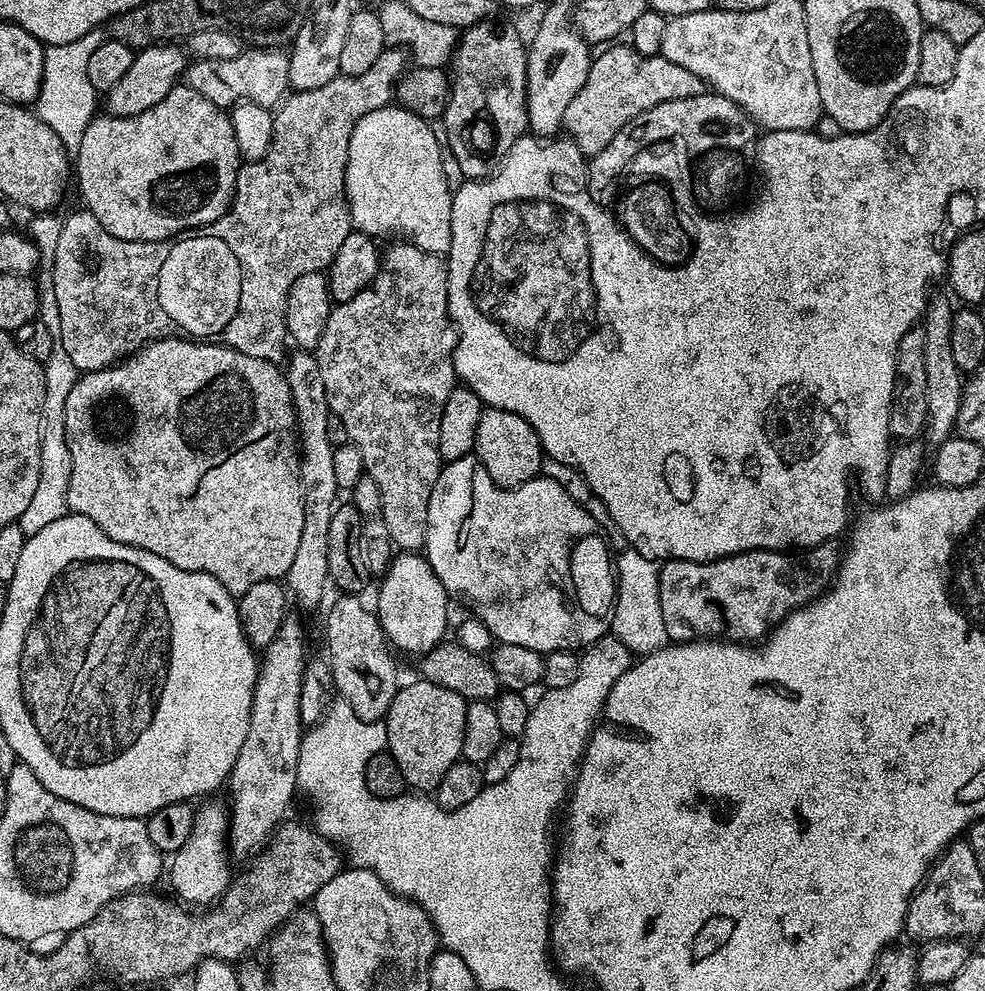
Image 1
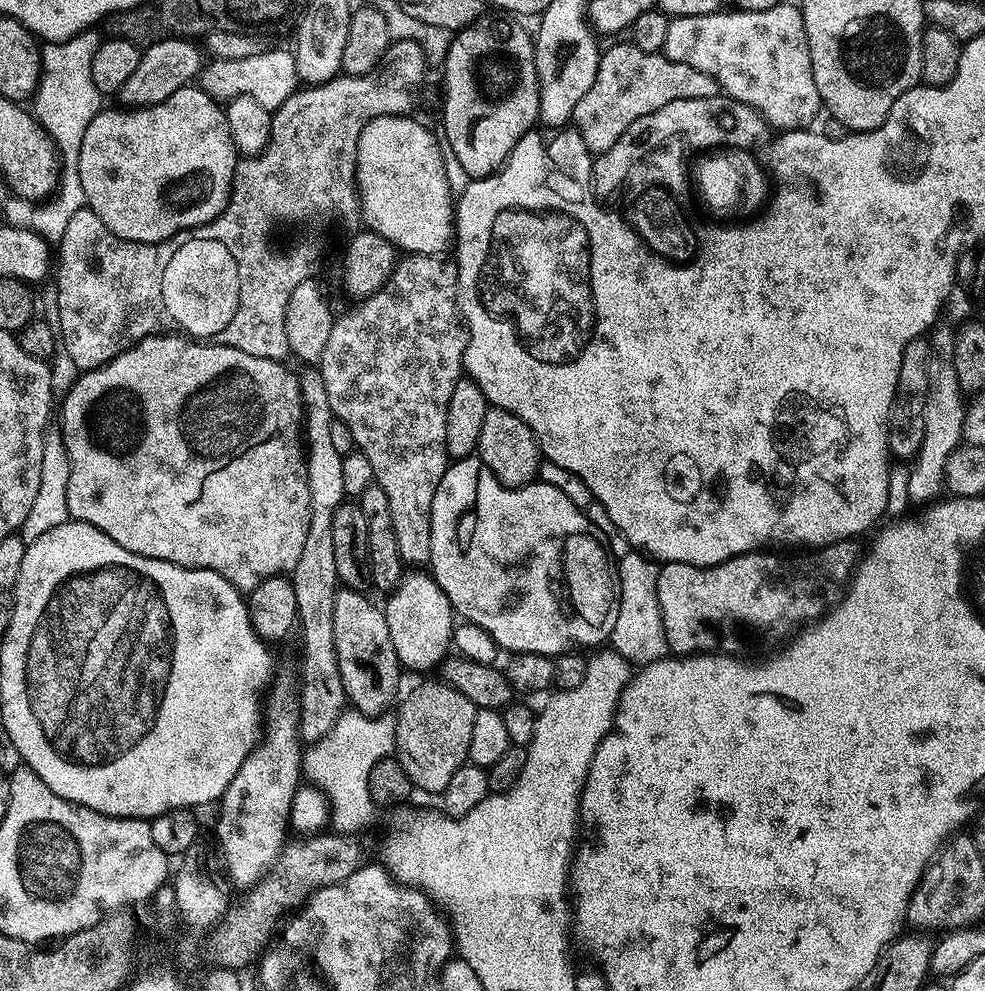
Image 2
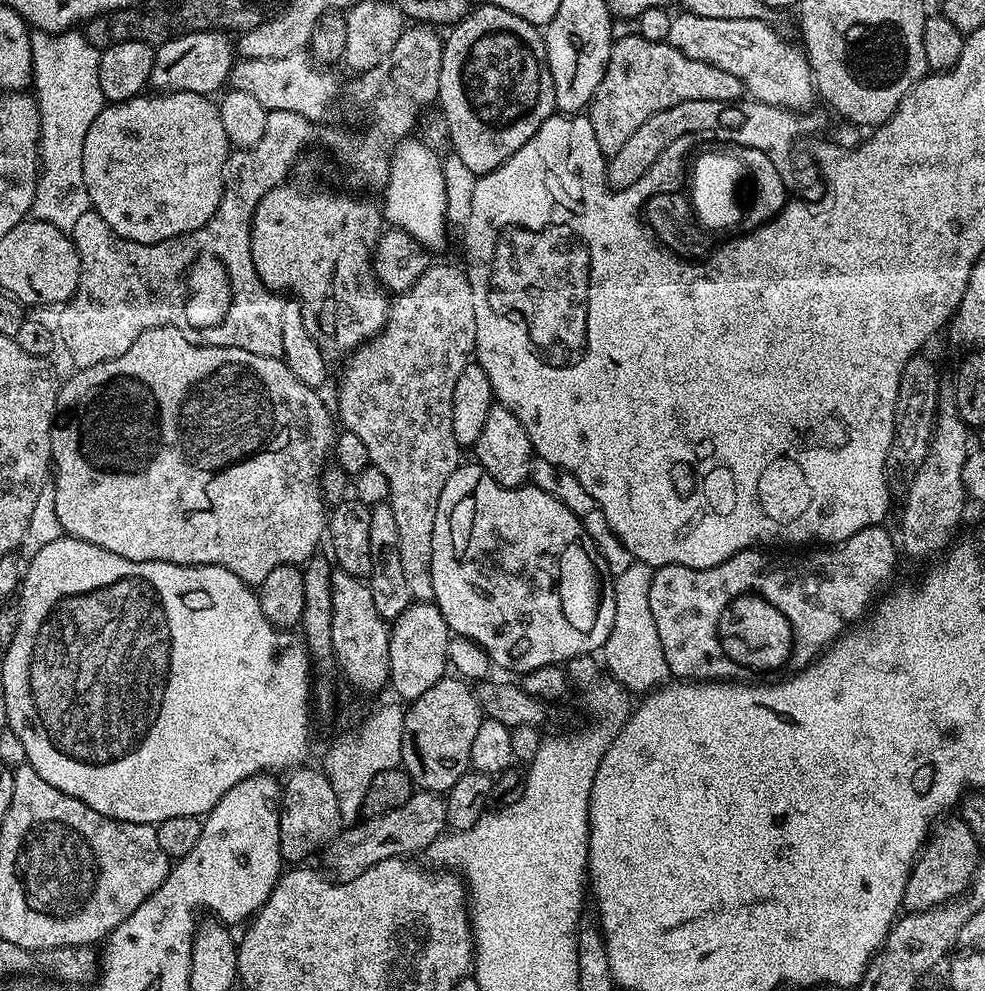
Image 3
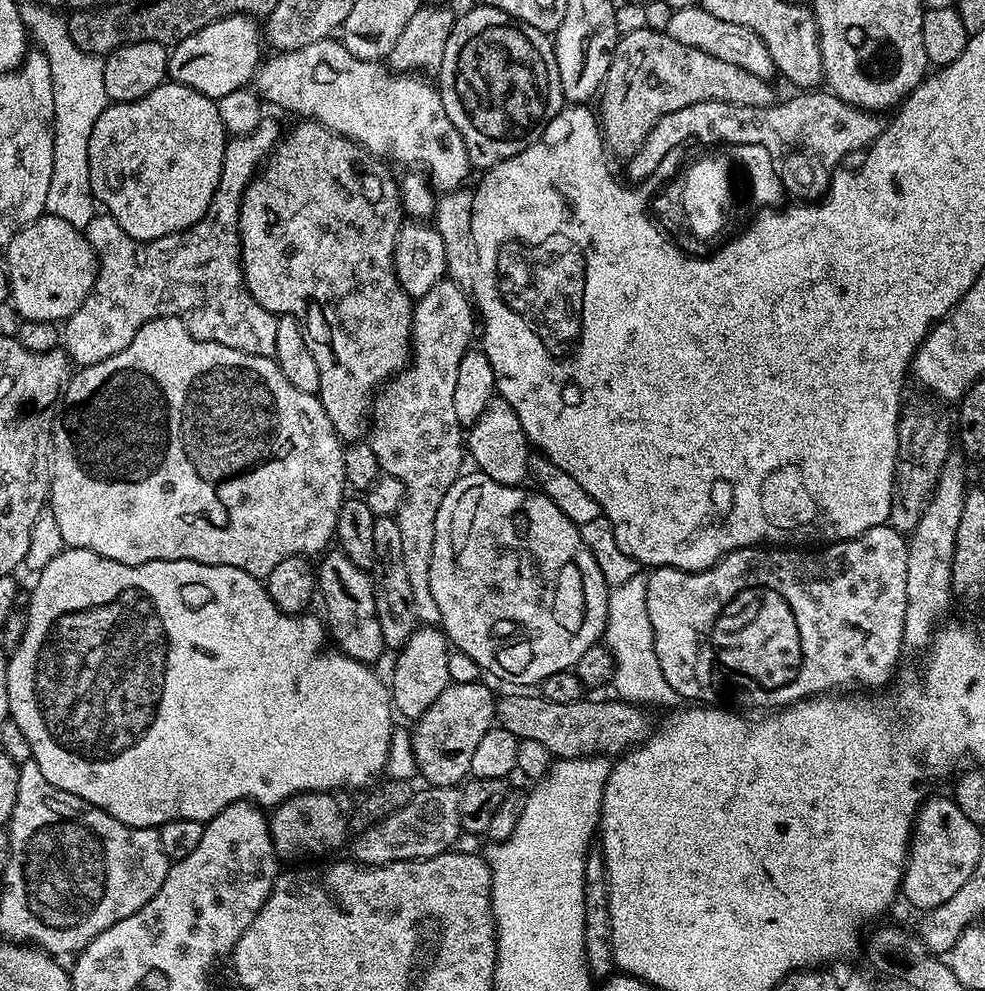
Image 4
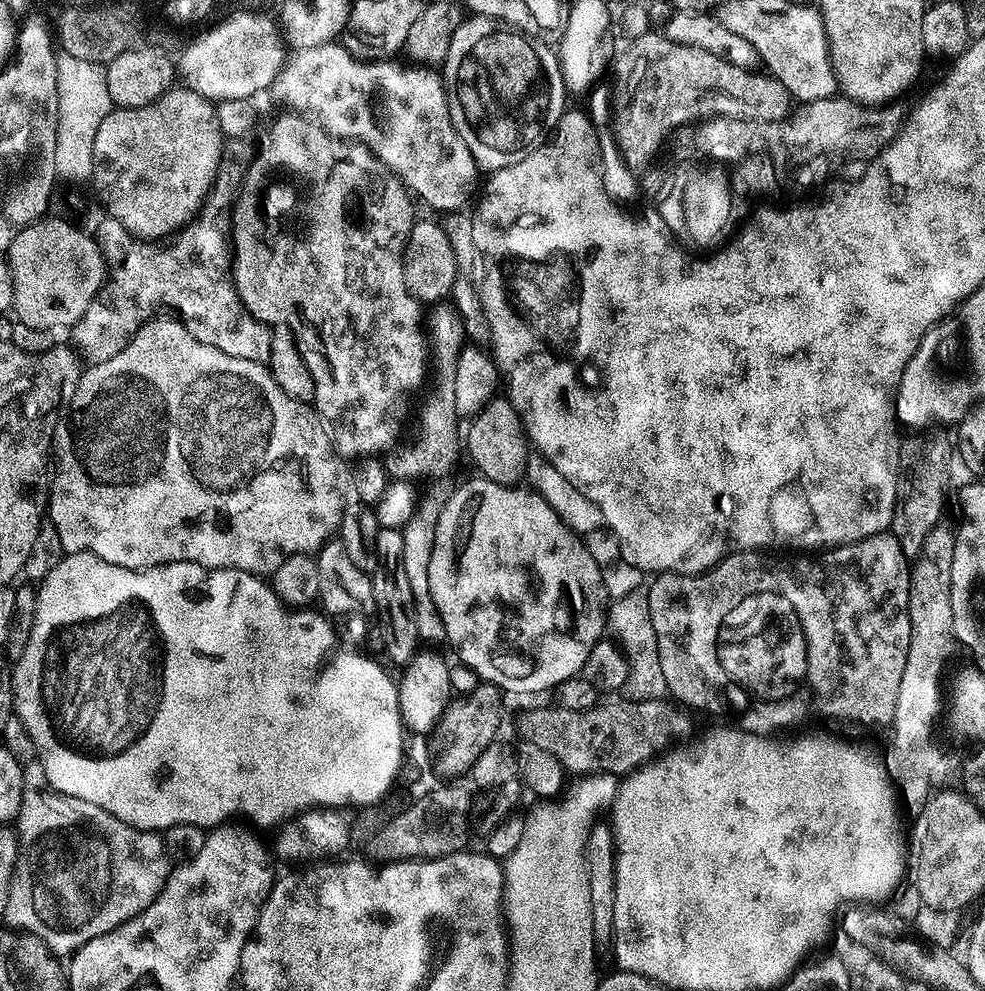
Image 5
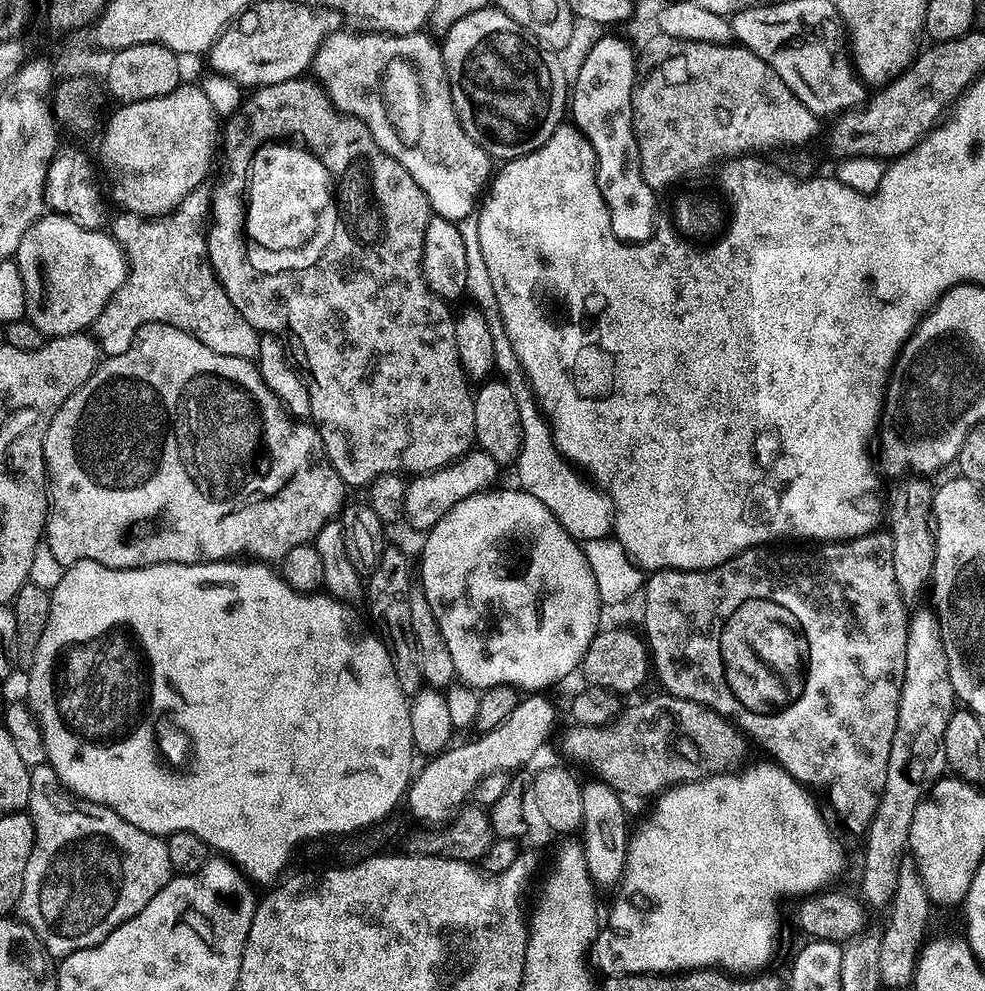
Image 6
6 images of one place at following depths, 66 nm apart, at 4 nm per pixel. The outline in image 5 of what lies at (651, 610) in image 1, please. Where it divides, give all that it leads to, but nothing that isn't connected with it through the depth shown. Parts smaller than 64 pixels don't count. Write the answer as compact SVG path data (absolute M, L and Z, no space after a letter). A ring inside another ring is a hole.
M637 590L613 599L606 608L606 628L628 657L628 677L622 689L623 699L665 699L668 696L668 687L666 677L662 675L662 662L658 659L658 640L654 638L654 626L650 622L647 591Z

